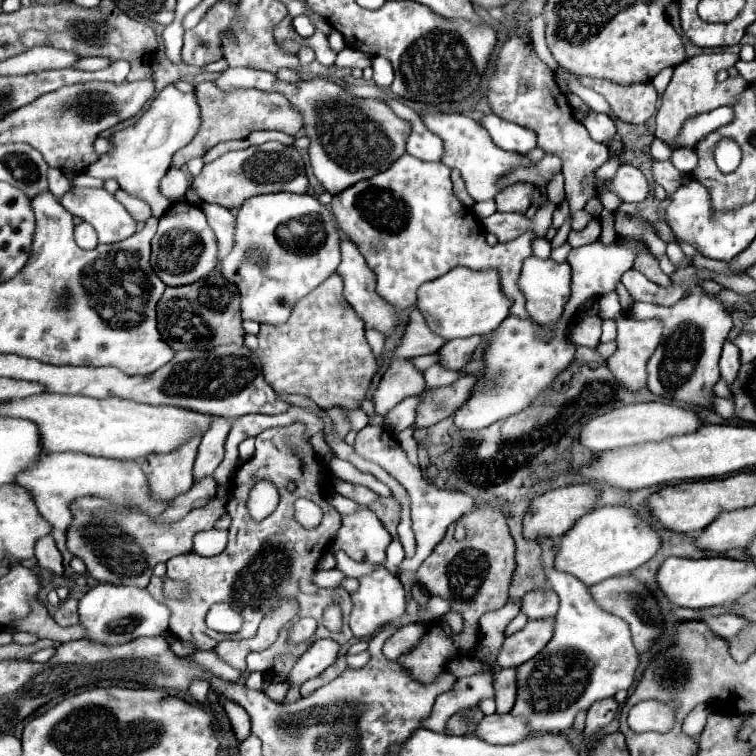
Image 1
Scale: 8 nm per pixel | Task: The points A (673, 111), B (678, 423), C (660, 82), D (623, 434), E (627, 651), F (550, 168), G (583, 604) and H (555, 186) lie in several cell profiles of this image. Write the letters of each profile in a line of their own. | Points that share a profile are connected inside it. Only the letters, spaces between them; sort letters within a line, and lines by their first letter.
A
B D
C
E G
F
H

